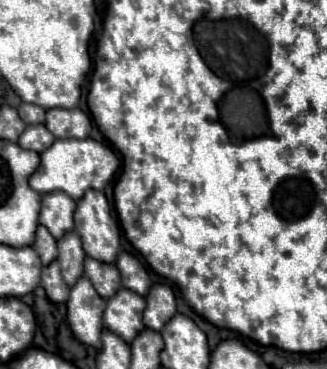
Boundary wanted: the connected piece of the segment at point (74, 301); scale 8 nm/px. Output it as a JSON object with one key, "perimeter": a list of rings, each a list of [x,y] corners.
{"perimeter":[[[82,276],[76,286],[70,290],[68,300],[68,324],[74,336],[82,342],[92,346],[94,350],[102,348],[100,334],[104,328],[102,314],[106,308],[106,300],[98,296],[92,282]]]}

